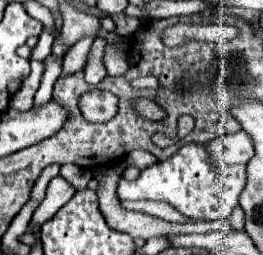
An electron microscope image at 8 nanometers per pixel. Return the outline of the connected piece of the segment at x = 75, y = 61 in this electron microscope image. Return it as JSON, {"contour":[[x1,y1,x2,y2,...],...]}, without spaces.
{"contour":[[86,36,84,40,76,42,76,46,64,56,64,72,62,74,72,74,86,64,86,58,88,58,88,52,90,52,90,46,92,46,94,38,96,36,90,36,90,38]]}

